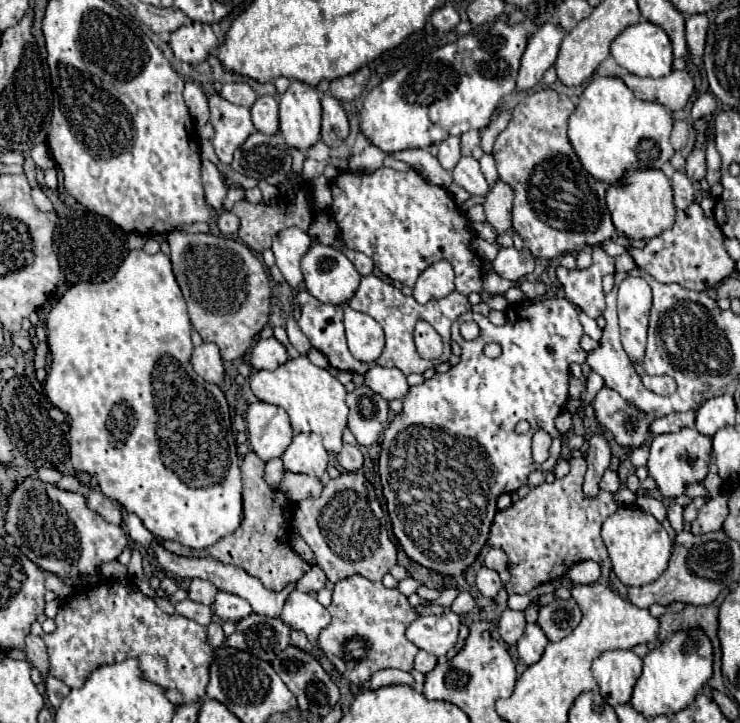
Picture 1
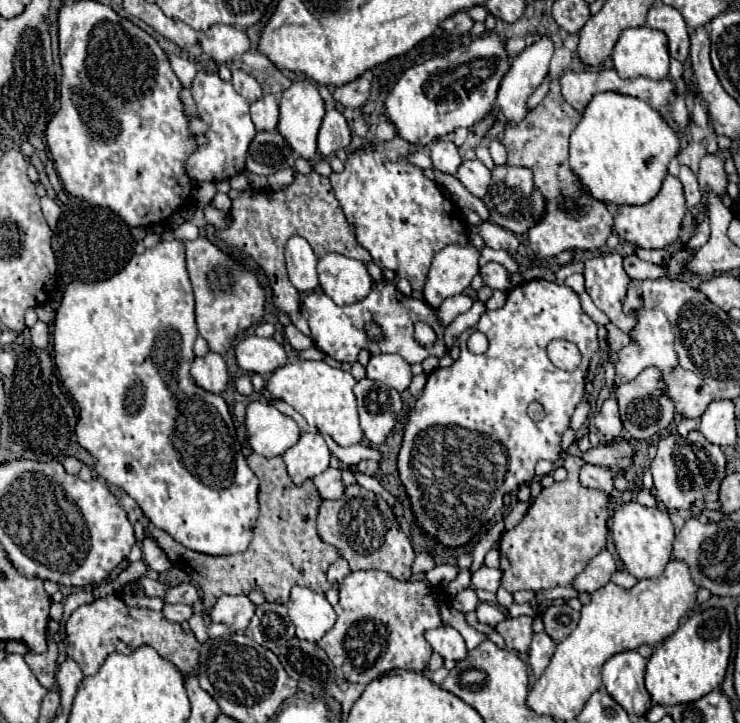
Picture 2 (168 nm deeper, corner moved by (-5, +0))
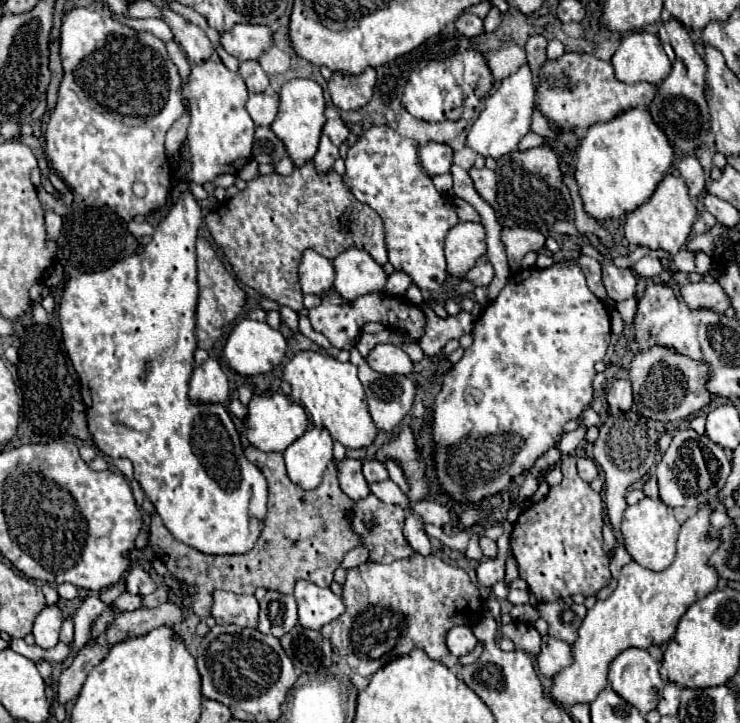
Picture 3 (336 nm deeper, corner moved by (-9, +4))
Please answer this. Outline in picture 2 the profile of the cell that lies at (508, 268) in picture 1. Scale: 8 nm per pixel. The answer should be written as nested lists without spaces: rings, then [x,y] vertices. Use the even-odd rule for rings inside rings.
[[[487,263],[485,267],[481,267],[479,273],[481,273],[485,285],[489,285],[491,289],[497,289],[501,293],[507,293],[511,289],[509,271],[503,265],[499,265],[499,263]]]

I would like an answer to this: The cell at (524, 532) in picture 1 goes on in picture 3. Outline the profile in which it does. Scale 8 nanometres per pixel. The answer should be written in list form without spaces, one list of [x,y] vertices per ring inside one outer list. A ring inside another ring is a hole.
[[[575,457],[561,463],[563,481],[551,487],[549,495],[525,509],[511,533],[511,553],[519,565],[519,577],[527,581],[529,591],[539,603],[553,603],[575,593],[595,595],[611,581],[609,555],[603,551],[603,499],[577,475]]]

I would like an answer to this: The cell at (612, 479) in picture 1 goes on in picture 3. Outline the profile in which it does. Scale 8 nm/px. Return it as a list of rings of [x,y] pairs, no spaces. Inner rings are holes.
[[[579,457],[577,459],[577,471],[579,471],[579,477],[583,479],[583,481],[593,481],[597,475],[599,475],[599,469],[597,469],[597,465],[595,465],[595,461],[593,459],[589,459],[589,457]]]

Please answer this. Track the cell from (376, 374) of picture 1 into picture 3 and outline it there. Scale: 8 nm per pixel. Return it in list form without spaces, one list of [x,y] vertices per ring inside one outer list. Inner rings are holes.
[[[391,343],[375,345],[369,351],[369,355],[365,357],[365,361],[369,363],[371,369],[385,373],[385,375],[391,375],[391,373],[409,375],[413,371],[413,363],[411,363],[409,355],[401,347],[395,347]]]

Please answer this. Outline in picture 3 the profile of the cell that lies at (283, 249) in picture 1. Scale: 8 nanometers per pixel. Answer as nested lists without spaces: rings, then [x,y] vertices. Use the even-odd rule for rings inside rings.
[[[305,251],[301,265],[299,265],[299,283],[303,293],[315,293],[315,295],[327,295],[333,287],[335,269],[333,263],[325,257],[321,257],[315,251]]]

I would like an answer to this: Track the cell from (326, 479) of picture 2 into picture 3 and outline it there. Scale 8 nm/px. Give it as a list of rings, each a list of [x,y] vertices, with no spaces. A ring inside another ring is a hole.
[[[357,459],[339,461],[339,485],[353,501],[359,501],[371,493],[369,485],[361,473],[361,465],[363,463]]]

